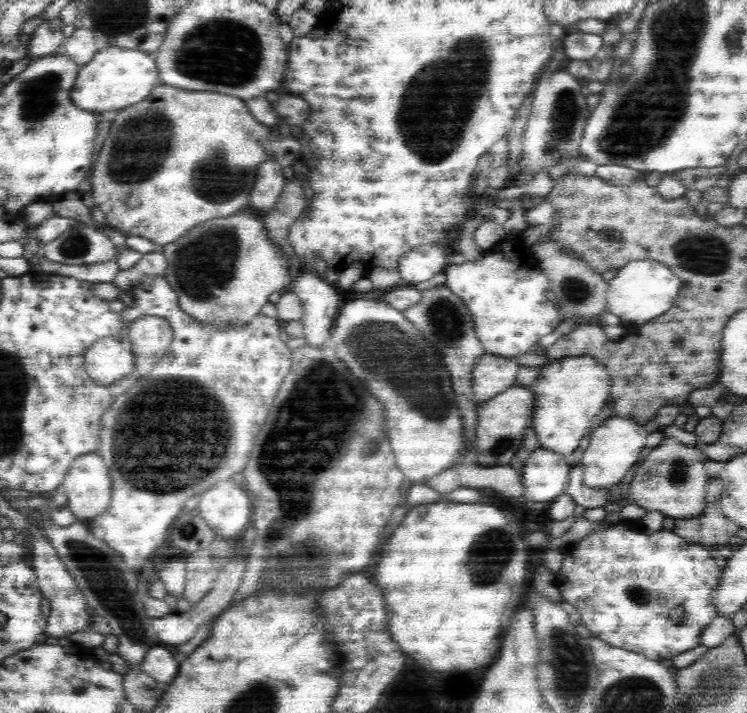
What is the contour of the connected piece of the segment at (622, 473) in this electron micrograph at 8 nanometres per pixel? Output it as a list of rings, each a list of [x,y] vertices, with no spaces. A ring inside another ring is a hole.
[[[615,415],[600,423],[592,430],[588,447],[582,455],[584,485],[596,490],[620,484],[647,451],[646,436],[648,431],[644,424],[634,419]]]

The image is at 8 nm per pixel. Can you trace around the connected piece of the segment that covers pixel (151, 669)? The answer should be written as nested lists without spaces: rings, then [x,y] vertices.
[[[164,644],[152,646],[138,667],[154,680],[170,684],[178,674],[180,660],[181,656],[174,651],[174,647]]]

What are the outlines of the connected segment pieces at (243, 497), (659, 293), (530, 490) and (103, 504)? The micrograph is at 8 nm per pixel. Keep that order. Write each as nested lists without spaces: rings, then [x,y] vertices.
[[[228,480],[206,490],[203,496],[200,496],[200,501],[194,511],[205,519],[214,535],[222,536],[224,539],[239,539],[242,532],[252,525],[251,509],[251,501],[246,489]]]
[[[654,259],[632,260],[619,268],[614,278],[608,281],[606,308],[608,312],[619,316],[624,324],[629,322],[629,326],[643,325],[670,310],[681,288],[682,279],[666,264]]]
[[[540,447],[524,465],[522,481],[527,502],[552,502],[566,492],[571,466],[566,457]]]
[[[97,452],[76,457],[62,488],[68,497],[69,510],[84,523],[104,514],[112,501],[112,478]]]

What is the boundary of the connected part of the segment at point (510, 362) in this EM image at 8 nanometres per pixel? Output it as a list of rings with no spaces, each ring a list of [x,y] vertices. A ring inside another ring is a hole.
[[[484,354],[472,368],[472,390],[475,399],[490,400],[516,382],[521,365],[513,358]]]

